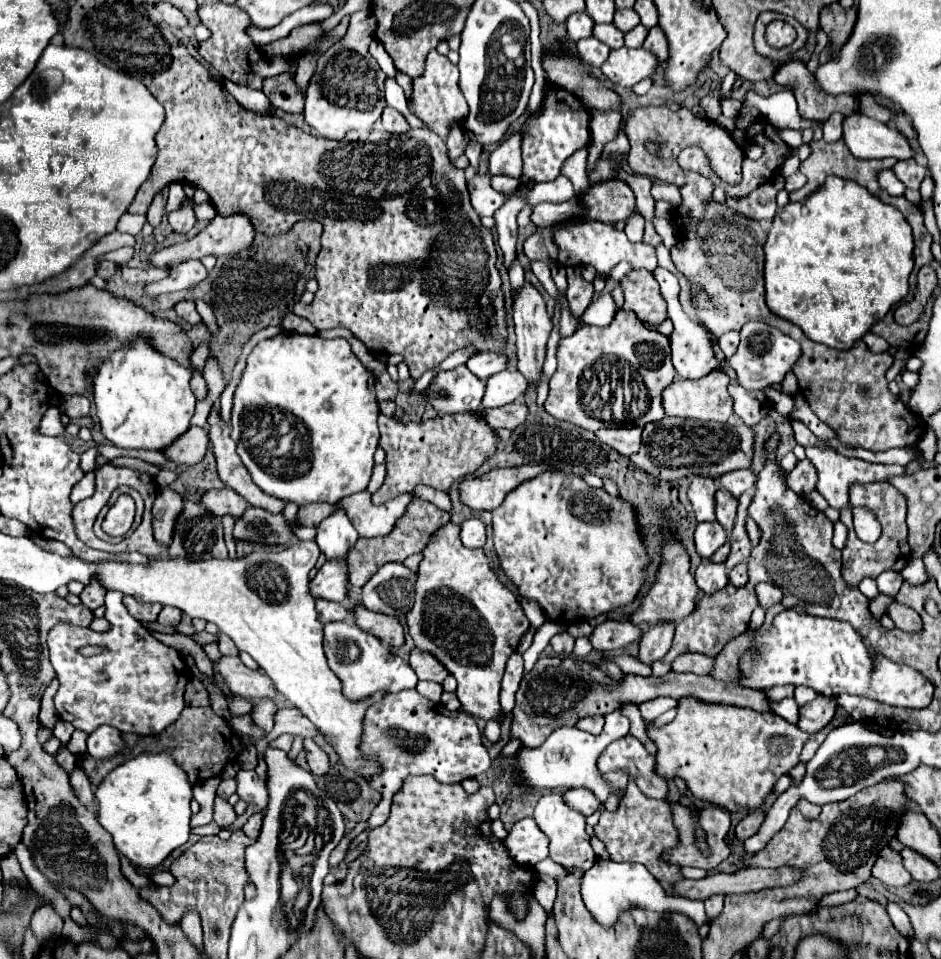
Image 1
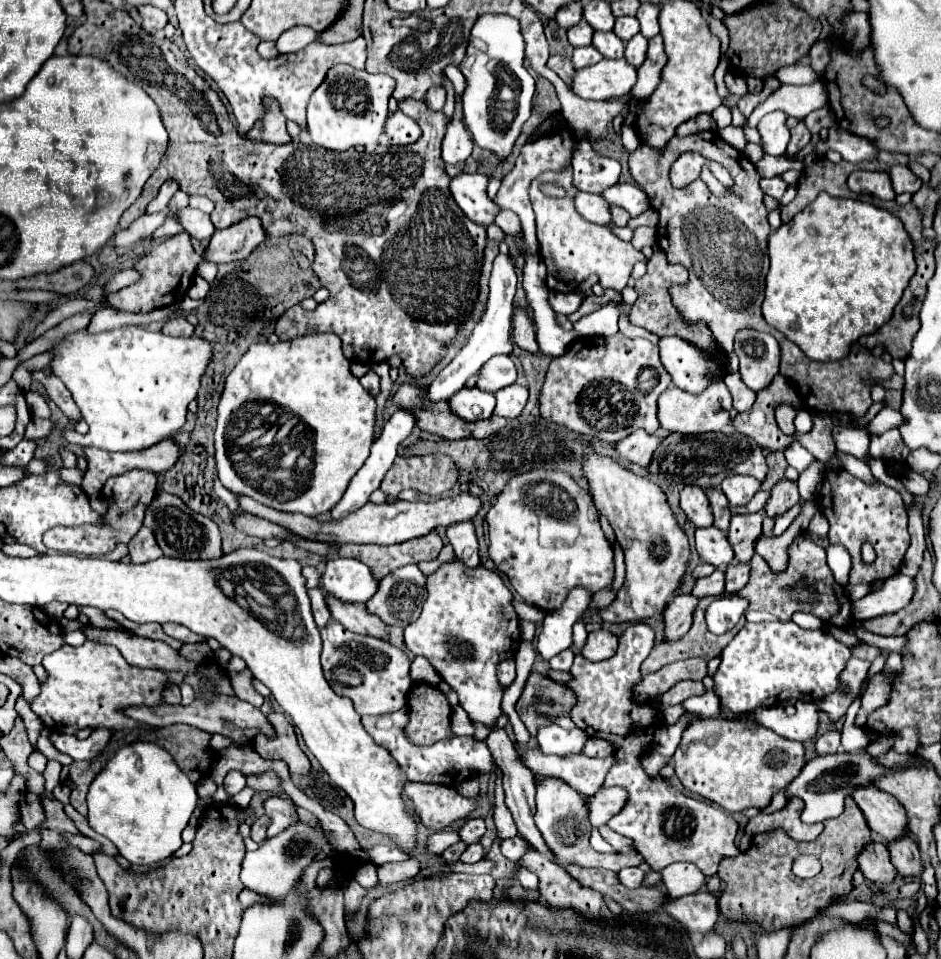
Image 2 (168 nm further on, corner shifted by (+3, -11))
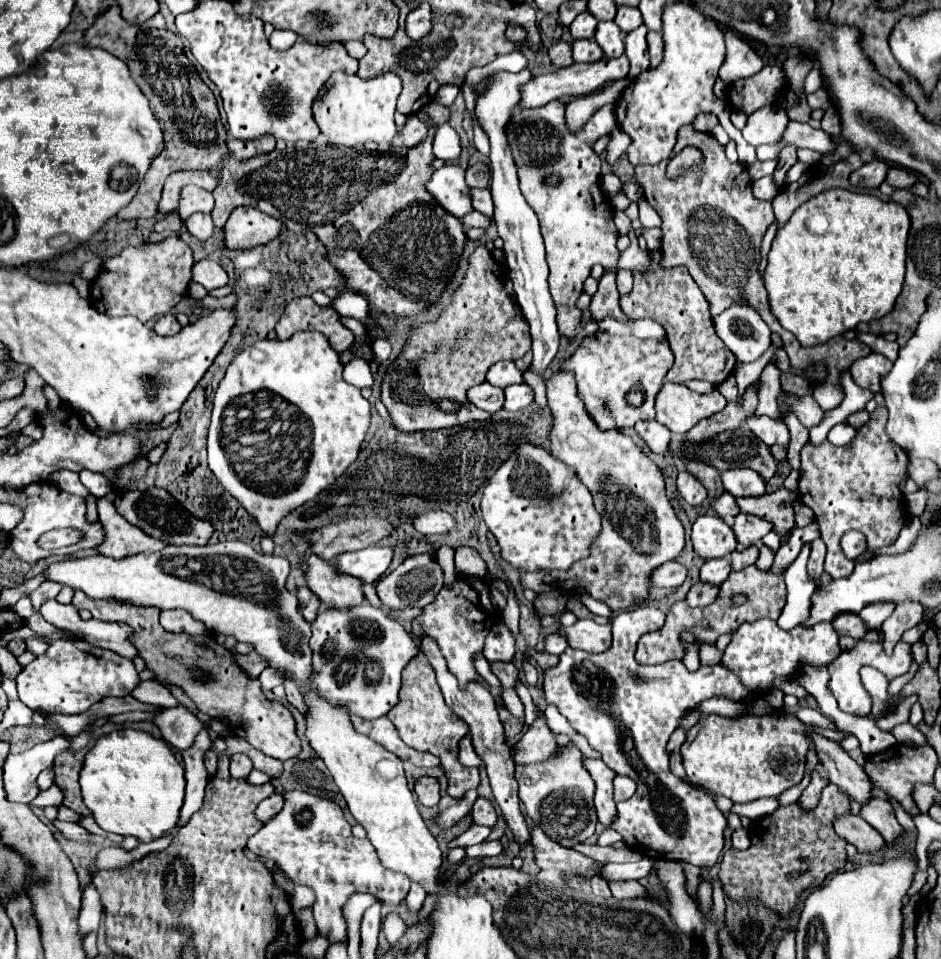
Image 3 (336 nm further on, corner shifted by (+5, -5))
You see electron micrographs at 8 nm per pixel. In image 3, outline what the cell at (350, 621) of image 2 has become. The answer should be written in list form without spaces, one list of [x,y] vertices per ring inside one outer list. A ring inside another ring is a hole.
[[[310,553],[302,561],[302,569],[308,589],[316,593],[324,605],[340,609],[360,605],[364,601],[360,581],[356,577],[346,577],[344,573],[338,573],[332,563],[322,561],[318,555]]]

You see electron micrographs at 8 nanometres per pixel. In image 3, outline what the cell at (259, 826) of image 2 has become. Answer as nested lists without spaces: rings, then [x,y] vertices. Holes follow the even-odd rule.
[[[272,793],[268,799],[264,799],[260,805],[258,805],[258,809],[256,809],[256,817],[260,817],[262,819],[262,823],[266,823],[266,821],[270,821],[280,809],[282,809],[282,805],[284,805],[284,795],[282,793]]]

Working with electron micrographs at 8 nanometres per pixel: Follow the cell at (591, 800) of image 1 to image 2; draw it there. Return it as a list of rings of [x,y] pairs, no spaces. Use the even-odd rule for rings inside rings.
[[[620,787],[600,789],[596,795],[586,797],[586,807],[590,813],[592,827],[602,827],[610,817],[614,817],[626,803],[626,791]]]

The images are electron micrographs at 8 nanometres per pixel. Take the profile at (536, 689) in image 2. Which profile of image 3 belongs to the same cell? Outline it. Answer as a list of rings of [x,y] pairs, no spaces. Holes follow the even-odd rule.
[[[490,663],[492,673],[500,679],[504,689],[514,689],[518,681],[518,669],[512,663]]]

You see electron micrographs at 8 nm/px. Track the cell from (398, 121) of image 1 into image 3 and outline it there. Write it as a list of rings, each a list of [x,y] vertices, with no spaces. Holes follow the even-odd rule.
[[[410,115],[410,119],[408,119],[406,127],[402,129],[404,145],[406,145],[406,147],[414,147],[414,145],[422,143],[422,141],[426,139],[426,135],[428,135],[428,129],[426,129],[426,125],[424,125],[424,123],[420,123],[420,121],[418,121],[418,117]]]

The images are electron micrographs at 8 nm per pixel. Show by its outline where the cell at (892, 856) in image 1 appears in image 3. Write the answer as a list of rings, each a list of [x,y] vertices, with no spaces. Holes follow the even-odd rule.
[[[848,813],[848,815],[836,817],[832,821],[832,825],[840,837],[844,837],[848,843],[856,845],[856,849],[862,853],[864,851],[878,851],[884,845],[882,835],[870,823],[866,823],[860,815]]]

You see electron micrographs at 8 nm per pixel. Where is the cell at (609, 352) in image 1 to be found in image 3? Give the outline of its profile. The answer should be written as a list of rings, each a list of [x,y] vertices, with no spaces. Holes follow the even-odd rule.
[[[598,331],[598,333],[586,335],[586,339],[582,339],[578,349],[562,363],[562,371],[574,371],[576,383],[578,383],[578,395],[586,403],[586,409],[594,417],[598,427],[600,429],[614,429],[614,427],[620,429],[620,427],[632,427],[640,419],[654,419],[654,397],[660,391],[664,377],[666,377],[668,369],[672,367],[672,363],[674,363],[674,353],[670,351],[668,341],[654,341],[654,339],[640,341],[636,337],[612,337],[608,333]],[[632,391],[642,393],[644,401],[640,407],[632,407],[628,403],[628,393],[632,393]]]

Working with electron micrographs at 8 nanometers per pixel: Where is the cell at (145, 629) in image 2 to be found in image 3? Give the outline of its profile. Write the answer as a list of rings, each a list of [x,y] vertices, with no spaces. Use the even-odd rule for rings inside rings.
[[[74,591],[72,605],[76,609],[88,609],[94,619],[102,621],[124,621],[132,627],[130,641],[138,649],[138,655],[144,659],[146,669],[156,675],[158,683],[168,683],[180,687],[208,717],[228,719],[230,731],[250,741],[252,747],[260,749],[262,753],[276,757],[280,761],[292,759],[300,753],[300,739],[296,735],[296,721],[292,713],[276,701],[268,701],[260,689],[260,681],[250,679],[250,675],[236,663],[234,655],[216,643],[210,631],[204,635],[190,635],[190,633],[170,633],[162,629],[158,623],[158,609],[154,607],[136,607],[136,605],[118,605],[118,601],[94,601],[84,593]],[[188,667],[208,667],[214,675],[214,683],[196,683],[190,679]],[[250,731],[250,733],[248,733]],[[250,737],[250,739],[248,739]]]

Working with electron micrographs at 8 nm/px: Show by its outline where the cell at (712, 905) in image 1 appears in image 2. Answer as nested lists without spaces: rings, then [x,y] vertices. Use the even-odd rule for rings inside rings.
[[[698,891],[680,899],[668,901],[664,911],[680,921],[690,933],[712,931],[718,919],[718,899],[710,891]]]

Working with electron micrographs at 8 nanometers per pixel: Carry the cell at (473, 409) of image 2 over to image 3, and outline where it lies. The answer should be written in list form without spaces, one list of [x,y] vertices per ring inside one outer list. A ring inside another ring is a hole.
[[[482,383],[482,385],[476,385],[468,391],[468,399],[488,411],[488,413],[496,413],[502,409],[502,401],[504,401],[504,391],[500,387],[494,387],[490,383]]]

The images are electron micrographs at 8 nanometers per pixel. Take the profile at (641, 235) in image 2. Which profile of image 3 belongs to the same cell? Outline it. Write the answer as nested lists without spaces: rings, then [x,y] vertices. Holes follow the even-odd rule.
[[[640,201],[640,221],[644,227],[660,227],[662,223],[660,215],[646,201]]]

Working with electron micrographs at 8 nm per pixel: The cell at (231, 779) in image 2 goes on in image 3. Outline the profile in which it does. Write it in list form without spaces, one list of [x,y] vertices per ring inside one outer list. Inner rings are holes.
[[[232,755],[232,763],[230,763],[230,775],[232,777],[248,777],[248,773],[252,771],[252,761],[246,755]]]

